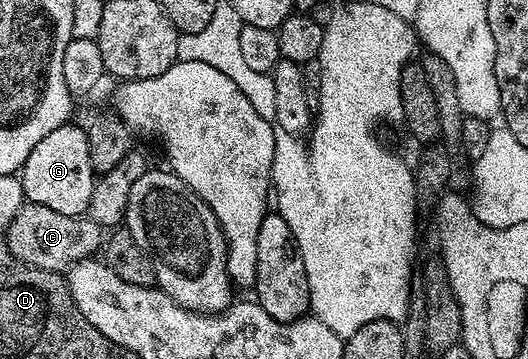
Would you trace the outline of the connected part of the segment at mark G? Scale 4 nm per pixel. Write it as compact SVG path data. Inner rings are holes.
M76 123L55 127L51 135L39 139L31 155L19 170L25 201L39 207L51 207L59 215L88 214L95 174L91 167L91 151L87 151L87 132Z

